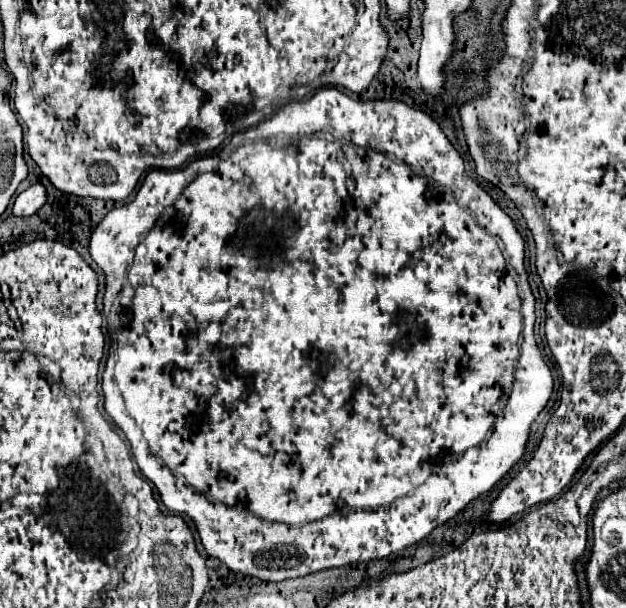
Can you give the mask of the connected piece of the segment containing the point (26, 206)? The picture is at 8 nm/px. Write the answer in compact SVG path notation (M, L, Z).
M42 183L30 185L26 191L22 191L16 197L14 203L14 215L18 217L30 217L34 215L42 205L46 203L46 187Z

